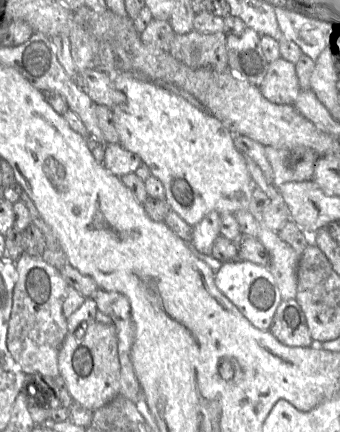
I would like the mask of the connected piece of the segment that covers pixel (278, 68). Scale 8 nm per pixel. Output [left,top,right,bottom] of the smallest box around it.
[259,57,302,105]

